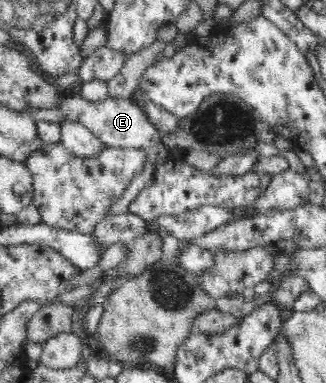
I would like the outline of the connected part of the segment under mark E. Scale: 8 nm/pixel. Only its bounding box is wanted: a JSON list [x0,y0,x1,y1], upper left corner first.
[32,93,161,151]

